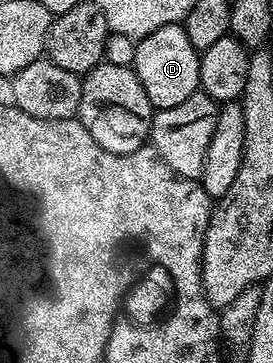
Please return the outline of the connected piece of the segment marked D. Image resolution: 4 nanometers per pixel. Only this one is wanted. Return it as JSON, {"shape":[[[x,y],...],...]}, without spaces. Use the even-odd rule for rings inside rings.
{"shape":[[[169,23],[156,33],[148,33],[143,39],[135,42],[136,57],[132,64],[140,85],[144,85],[144,93],[148,93],[148,101],[154,111],[172,109],[172,105],[180,105],[180,101],[188,101],[200,87],[200,53],[188,41],[188,33],[182,23]]]}

